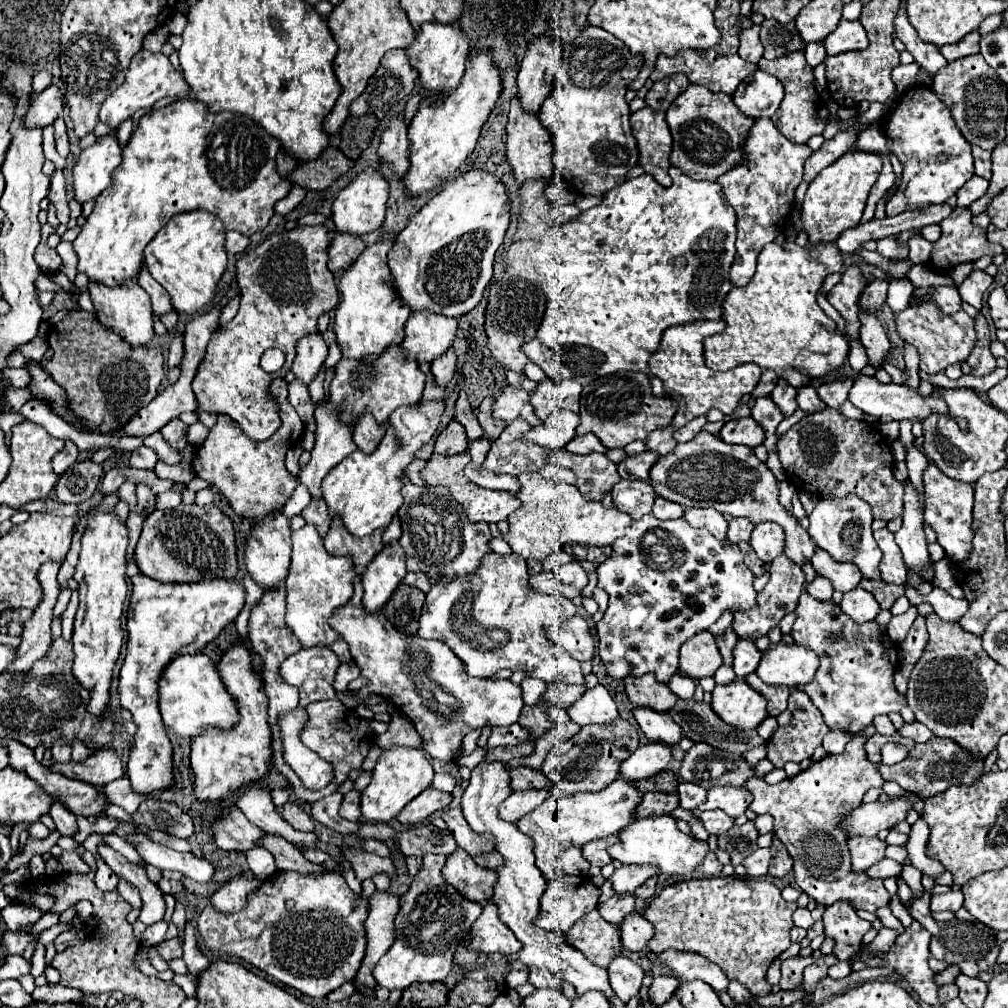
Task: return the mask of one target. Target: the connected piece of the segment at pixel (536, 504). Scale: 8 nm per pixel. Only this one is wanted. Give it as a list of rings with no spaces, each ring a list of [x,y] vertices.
[[[538,472],[520,474],[518,482],[520,490],[516,492],[516,498],[522,502],[522,508],[510,514],[510,530],[504,534],[504,540],[510,544],[512,552],[524,560],[544,562],[546,556],[558,548],[564,548],[566,544],[610,546],[632,522],[628,514],[616,508],[604,508],[602,502],[588,500],[578,486],[548,480]]]

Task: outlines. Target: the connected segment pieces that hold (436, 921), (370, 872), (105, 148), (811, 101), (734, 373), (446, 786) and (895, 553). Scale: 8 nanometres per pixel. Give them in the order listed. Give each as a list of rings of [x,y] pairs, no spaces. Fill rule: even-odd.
[[[426,854],[410,890],[400,896],[400,910],[394,920],[394,944],[374,968],[378,986],[406,990],[414,982],[442,982],[452,972],[452,956],[458,942],[462,942],[474,920],[482,914],[482,906],[462,898],[452,886],[446,886],[442,880],[444,864],[446,856]]]
[[[344,848],[344,856],[352,864],[352,870],[360,882],[366,878],[374,878],[378,872],[384,872],[390,880],[398,878],[398,868],[394,866],[392,858],[382,858],[362,848]]]
[[[104,136],[94,146],[84,150],[72,170],[74,200],[80,204],[98,198],[112,186],[112,172],[122,162],[122,150],[116,136]]]
[[[798,50],[798,52],[790,52],[790,54],[784,54],[780,58],[774,58],[774,60],[766,60],[762,58],[758,62],[758,66],[776,76],[786,94],[784,94],[784,100],[780,104],[780,108],[776,110],[776,114],[772,116],[772,122],[776,124],[776,128],[790,140],[790,142],[796,142],[796,144],[806,144],[810,136],[814,134],[822,134],[826,122],[828,122],[828,108],[826,104],[820,100],[818,92],[816,92],[816,84],[814,84],[814,70],[808,66],[806,58],[804,58],[804,50]]]
[[[698,320],[692,324],[672,326],[670,330],[664,332],[660,348],[648,360],[648,370],[650,370],[650,374],[658,376],[664,382],[666,394],[672,396],[680,406],[678,406],[678,412],[672,420],[674,428],[656,430],[648,435],[645,441],[648,450],[658,452],[662,456],[670,454],[677,445],[673,438],[674,430],[682,428],[684,424],[688,424],[696,416],[706,414],[710,408],[718,408],[724,414],[732,414],[732,410],[738,406],[740,398],[754,390],[754,386],[762,374],[762,368],[758,364],[742,364],[742,366],[736,366],[734,370],[728,370],[728,372],[712,372],[704,364],[704,338],[718,334],[724,328],[726,328],[724,320]]]
[[[435,773],[434,780],[432,780],[432,786],[434,786],[434,788],[440,788],[440,790],[444,792],[452,792],[455,785],[455,779],[445,773]]]
[[[888,528],[874,532],[876,544],[882,550],[882,562],[880,562],[880,574],[882,580],[888,584],[904,584],[906,582],[906,566],[902,566],[902,552],[898,550],[898,544],[894,542],[894,534]]]

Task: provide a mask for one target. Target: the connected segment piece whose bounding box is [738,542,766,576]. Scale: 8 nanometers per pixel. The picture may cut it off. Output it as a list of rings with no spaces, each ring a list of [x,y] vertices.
[[[740,542],[738,544],[738,548],[740,548],[740,552],[742,552],[742,556],[744,556],[744,564],[752,570],[752,574],[754,576],[760,576],[762,572],[764,572],[764,562],[754,554],[754,550],[752,550],[752,546],[748,544],[748,542]]]

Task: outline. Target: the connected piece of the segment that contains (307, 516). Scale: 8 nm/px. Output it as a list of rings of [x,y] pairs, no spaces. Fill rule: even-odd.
[[[312,500],[312,504],[302,510],[302,518],[304,518],[306,522],[314,524],[316,530],[318,530],[318,534],[320,534],[322,538],[326,536],[326,532],[328,532],[328,528],[330,528],[330,522],[332,522],[332,520],[328,518],[328,506],[326,506],[324,500],[322,500],[322,502],[314,502],[314,500]]]

